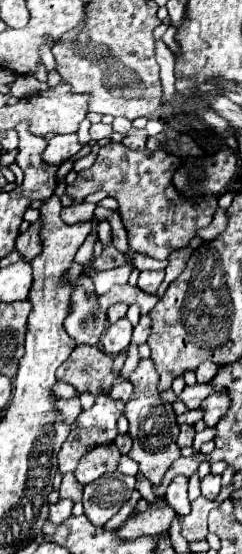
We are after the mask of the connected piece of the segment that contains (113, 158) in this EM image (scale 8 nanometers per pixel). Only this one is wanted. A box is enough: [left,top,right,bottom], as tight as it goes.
[66,143,218,259]

